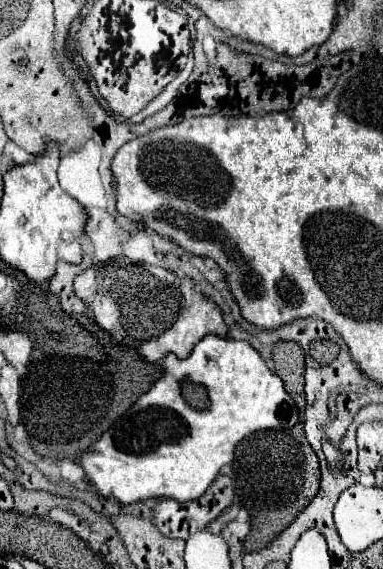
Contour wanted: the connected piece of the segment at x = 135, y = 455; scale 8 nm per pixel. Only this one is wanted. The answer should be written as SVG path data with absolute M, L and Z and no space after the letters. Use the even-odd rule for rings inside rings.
M209 334L195 344L191 356L185 360L179 360L175 354L167 354L163 358L163 370L165 374L151 386L151 390L137 398L127 414L105 430L99 440L77 458L85 478L101 498L115 498L121 504L133 504L149 498L173 498L177 502L197 500L215 480L221 466L233 460L235 446L245 436L263 428L291 428L299 422L299 410L293 398L285 392L283 382L265 366L259 352L247 342ZM183 382L207 388L209 406L205 410L195 410L185 402L181 394Z

